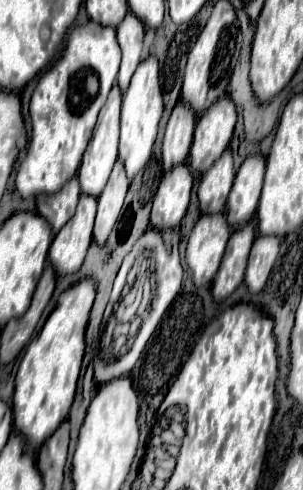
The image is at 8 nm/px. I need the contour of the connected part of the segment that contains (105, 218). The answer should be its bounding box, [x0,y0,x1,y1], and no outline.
[94,159,130,245]

